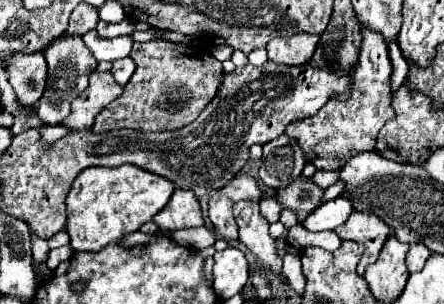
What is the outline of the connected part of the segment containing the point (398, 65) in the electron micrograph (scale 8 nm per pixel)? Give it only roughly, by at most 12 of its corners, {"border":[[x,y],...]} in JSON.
{"border":[[388,42],[392,76],[390,90],[398,90],[408,74],[408,62],[394,42]]}

